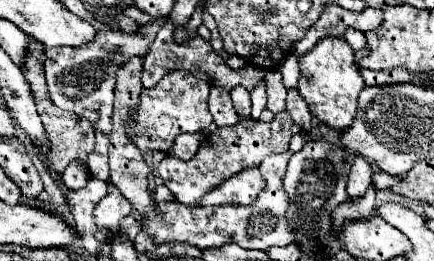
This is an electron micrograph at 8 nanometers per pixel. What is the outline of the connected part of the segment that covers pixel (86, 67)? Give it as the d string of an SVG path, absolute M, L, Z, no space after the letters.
M103 31L85 45L79 47L53 47L45 51L45 77L51 101L65 111L73 111L91 121L95 129L95 149L87 157L89 171L93 177L109 181L107 165L107 145L111 133L111 113L113 113L113 87L121 65L133 57L145 57L149 53L149 37L143 33L125 31Z

